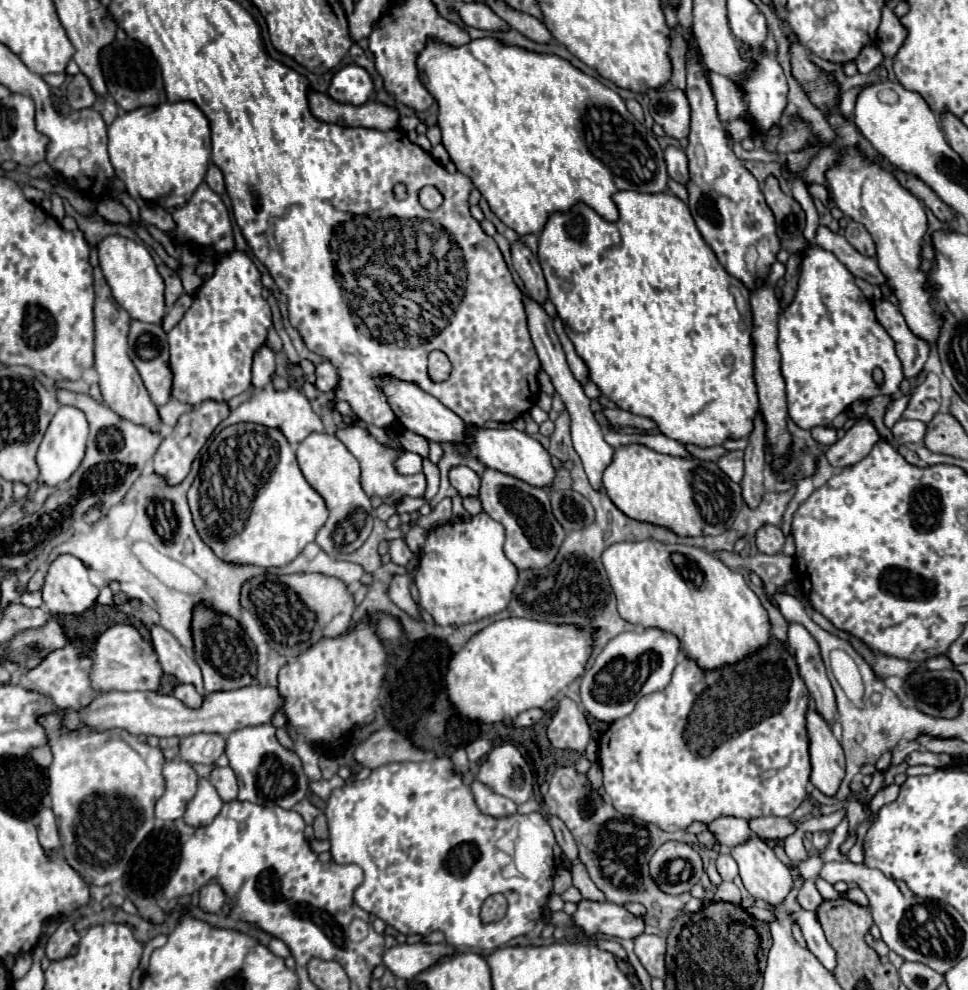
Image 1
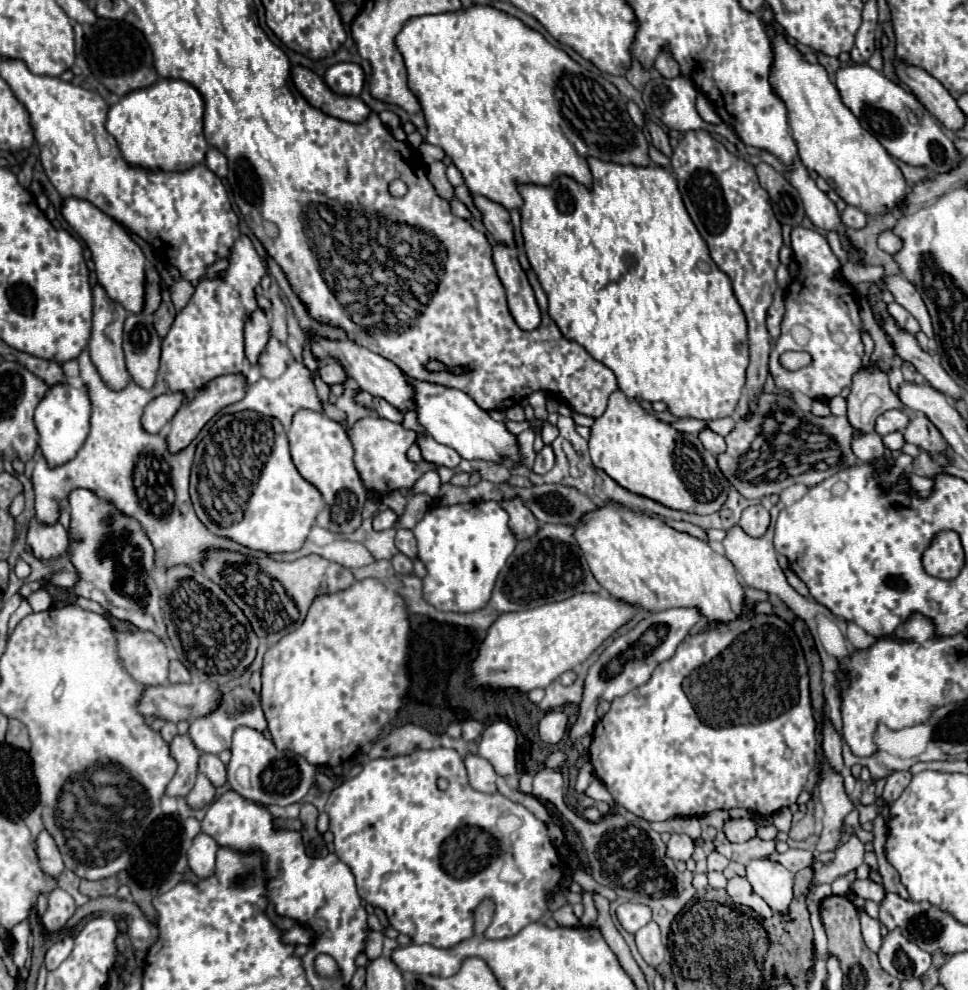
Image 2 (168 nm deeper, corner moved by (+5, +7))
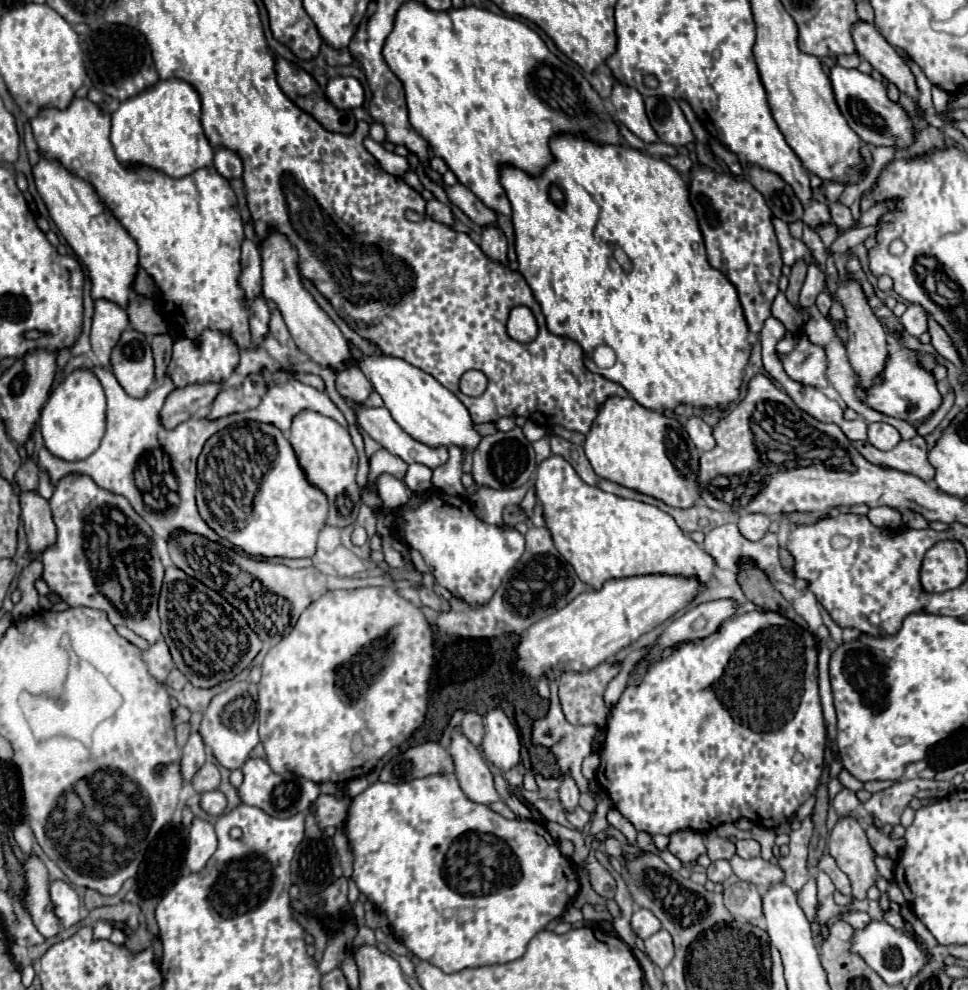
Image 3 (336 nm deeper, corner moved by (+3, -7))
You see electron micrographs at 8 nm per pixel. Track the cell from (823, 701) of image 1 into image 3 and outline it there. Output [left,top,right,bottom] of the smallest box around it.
[832,789,860,815]

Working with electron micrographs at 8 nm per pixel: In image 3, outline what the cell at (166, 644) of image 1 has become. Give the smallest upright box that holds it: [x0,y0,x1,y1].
[42,475,164,643]

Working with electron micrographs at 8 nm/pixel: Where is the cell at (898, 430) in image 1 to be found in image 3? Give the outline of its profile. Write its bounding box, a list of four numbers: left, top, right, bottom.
[868,423,900,449]

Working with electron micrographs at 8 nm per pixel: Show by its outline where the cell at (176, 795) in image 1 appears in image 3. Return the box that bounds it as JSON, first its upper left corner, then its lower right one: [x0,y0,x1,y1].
[180,733,206,783]

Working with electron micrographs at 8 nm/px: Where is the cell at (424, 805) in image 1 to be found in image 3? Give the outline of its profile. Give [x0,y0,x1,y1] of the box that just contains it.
[344,773,578,973]

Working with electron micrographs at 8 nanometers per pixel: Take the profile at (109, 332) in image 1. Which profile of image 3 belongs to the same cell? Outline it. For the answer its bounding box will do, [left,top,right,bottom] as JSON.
[90,299,128,367]

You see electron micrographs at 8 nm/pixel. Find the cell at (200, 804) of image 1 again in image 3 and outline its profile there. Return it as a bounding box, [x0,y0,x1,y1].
[200,791,226,815]

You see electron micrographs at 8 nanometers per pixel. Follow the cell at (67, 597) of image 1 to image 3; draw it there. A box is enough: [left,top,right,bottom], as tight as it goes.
[20,493,56,555]

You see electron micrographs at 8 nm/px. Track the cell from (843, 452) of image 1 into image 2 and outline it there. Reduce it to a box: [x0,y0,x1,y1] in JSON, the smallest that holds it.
[848,361,906,435]

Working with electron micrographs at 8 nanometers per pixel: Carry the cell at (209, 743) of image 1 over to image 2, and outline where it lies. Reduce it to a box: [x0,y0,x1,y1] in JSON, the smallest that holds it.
[188,685,266,755]

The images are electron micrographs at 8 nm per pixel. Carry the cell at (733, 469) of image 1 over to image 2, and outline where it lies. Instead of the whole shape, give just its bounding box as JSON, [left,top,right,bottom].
[698,429,726,455]

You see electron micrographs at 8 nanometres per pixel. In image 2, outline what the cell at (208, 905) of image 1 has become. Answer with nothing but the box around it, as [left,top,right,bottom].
[186,833,218,879]

